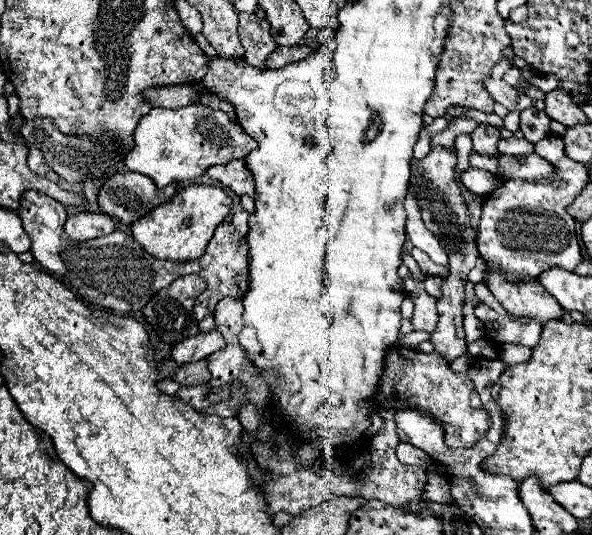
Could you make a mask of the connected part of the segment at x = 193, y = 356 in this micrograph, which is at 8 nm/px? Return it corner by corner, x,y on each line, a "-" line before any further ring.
216,330
198,332
196,336
176,344
172,350
172,358
178,364
186,364
186,362
208,358
218,348
224,348
224,336
220,336
220,332
216,332

